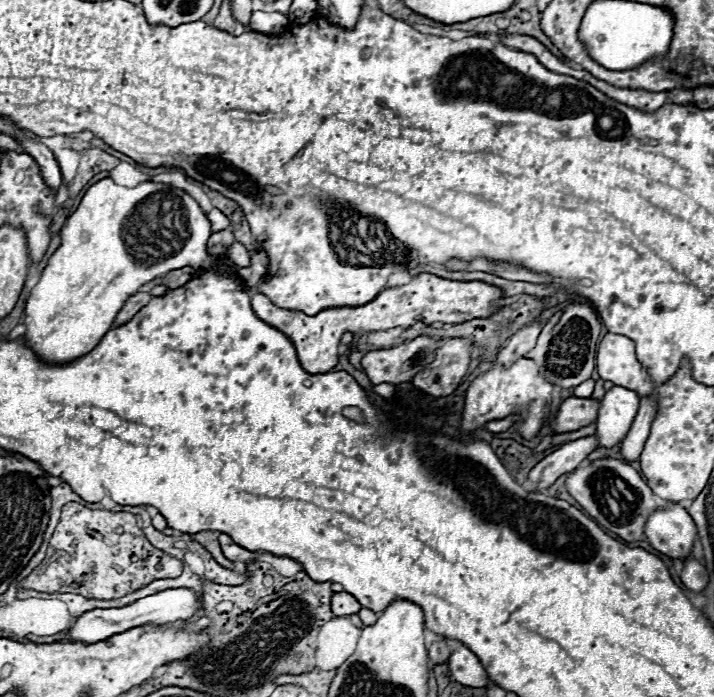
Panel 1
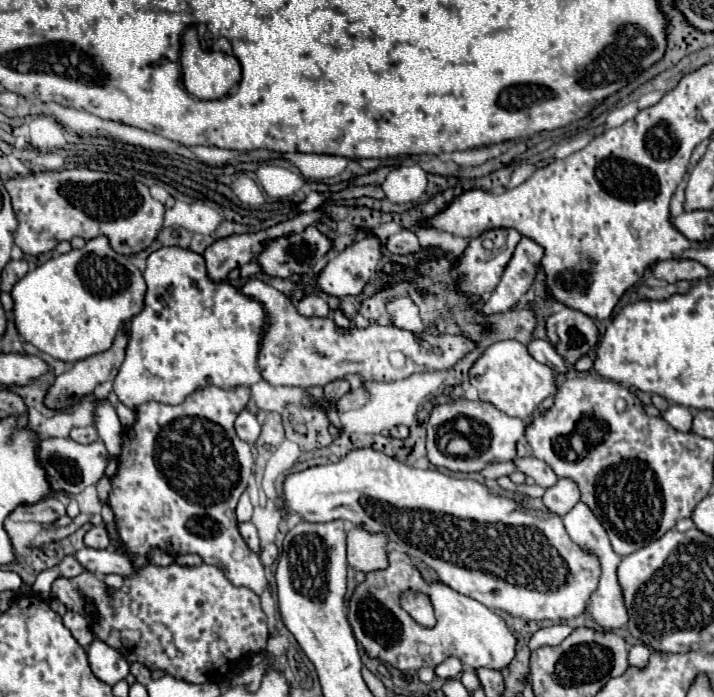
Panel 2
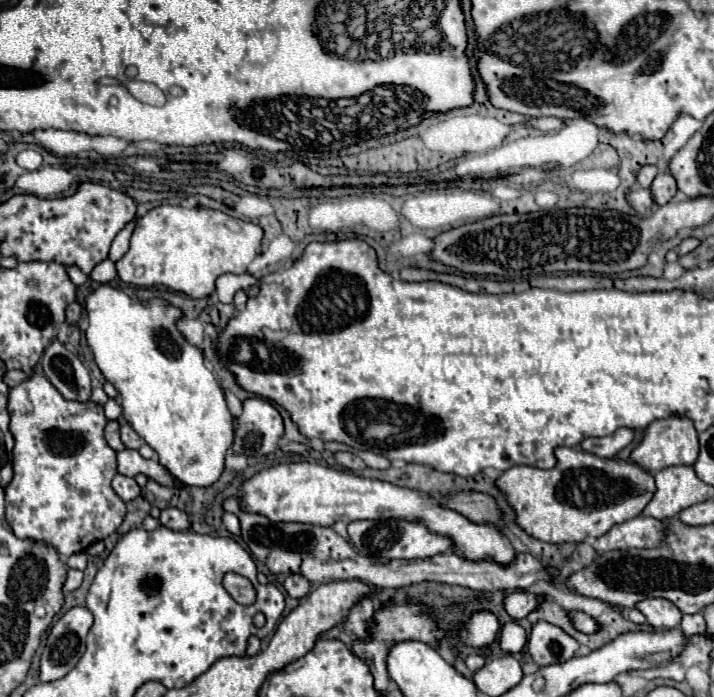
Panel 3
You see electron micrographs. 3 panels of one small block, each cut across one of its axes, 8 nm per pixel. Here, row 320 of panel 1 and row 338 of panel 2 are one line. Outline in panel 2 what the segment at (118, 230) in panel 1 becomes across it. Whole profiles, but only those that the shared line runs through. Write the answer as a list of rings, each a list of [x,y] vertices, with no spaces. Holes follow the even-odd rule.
[[[98,236],[88,240],[82,250],[70,250],[68,254],[50,258],[42,266],[28,272],[14,284],[10,296],[14,300],[12,312],[18,334],[26,342],[34,344],[40,352],[72,364],[108,350],[116,332],[136,312],[140,312],[140,308],[144,308],[144,278],[142,272],[126,256],[112,252],[112,248],[108,248],[108,240],[104,236]]]

